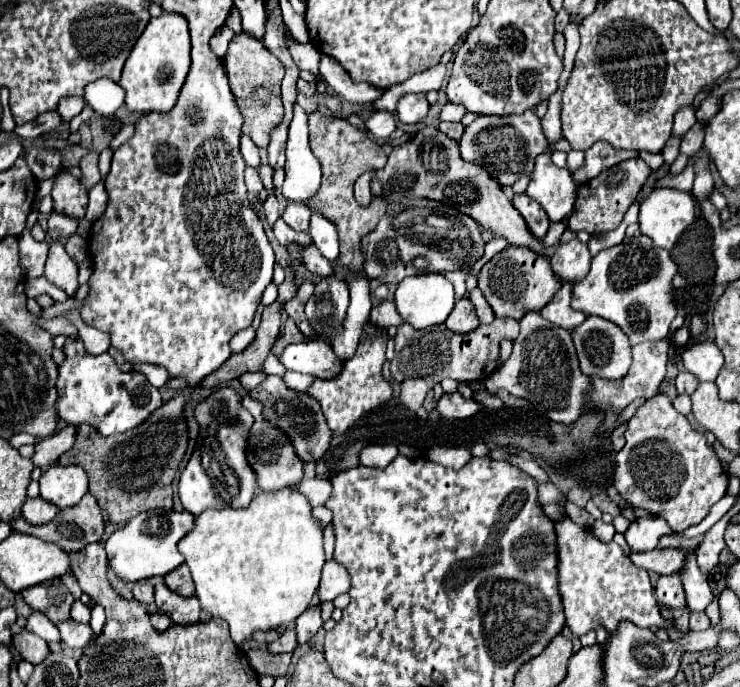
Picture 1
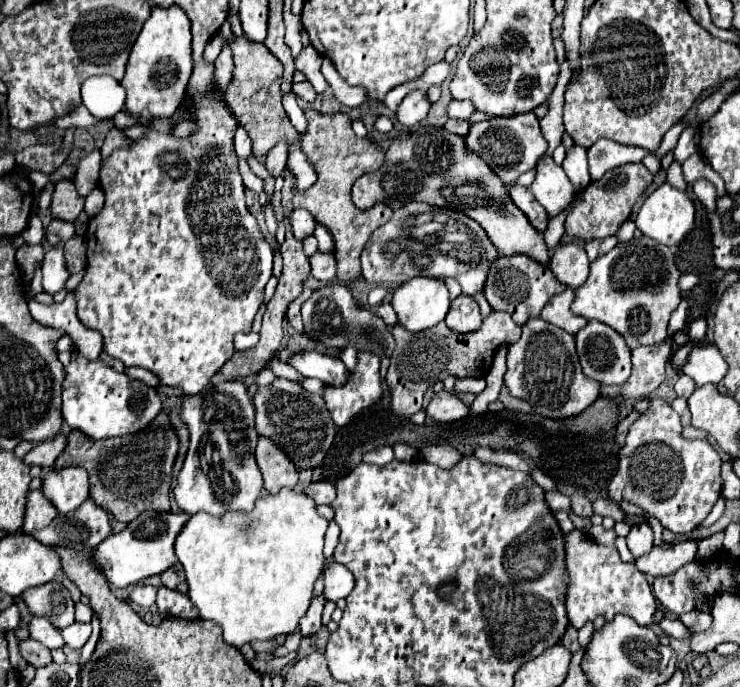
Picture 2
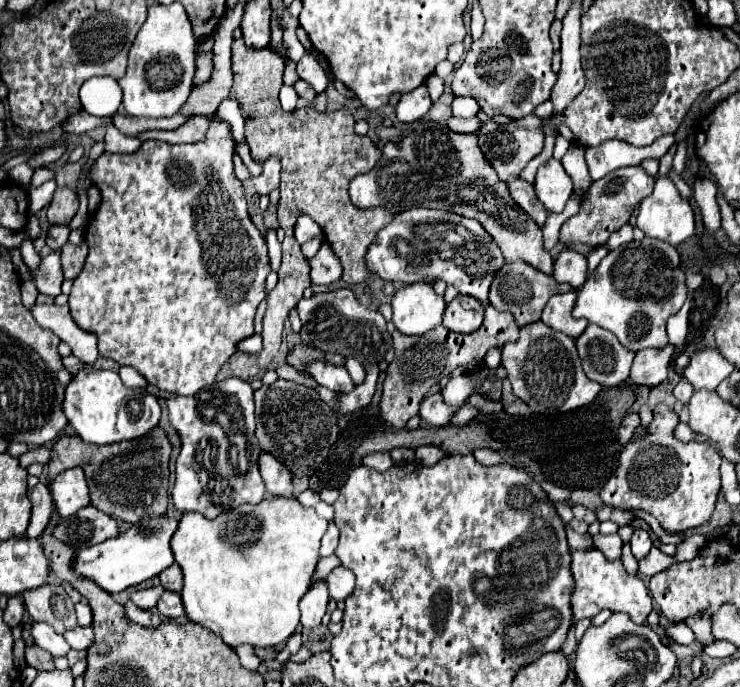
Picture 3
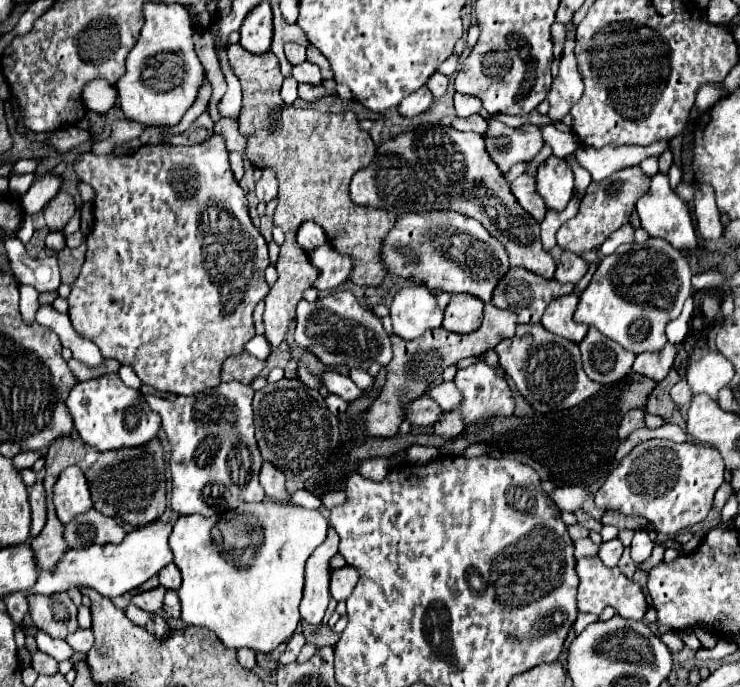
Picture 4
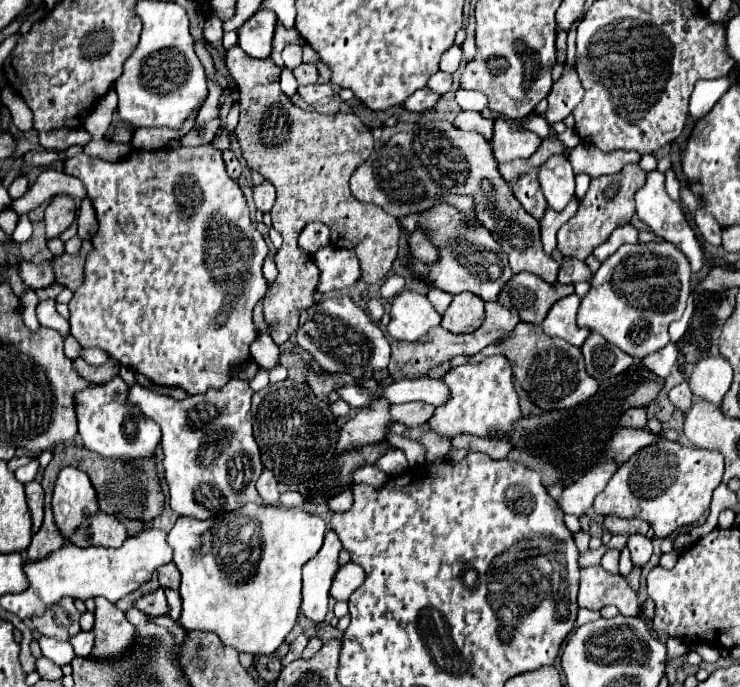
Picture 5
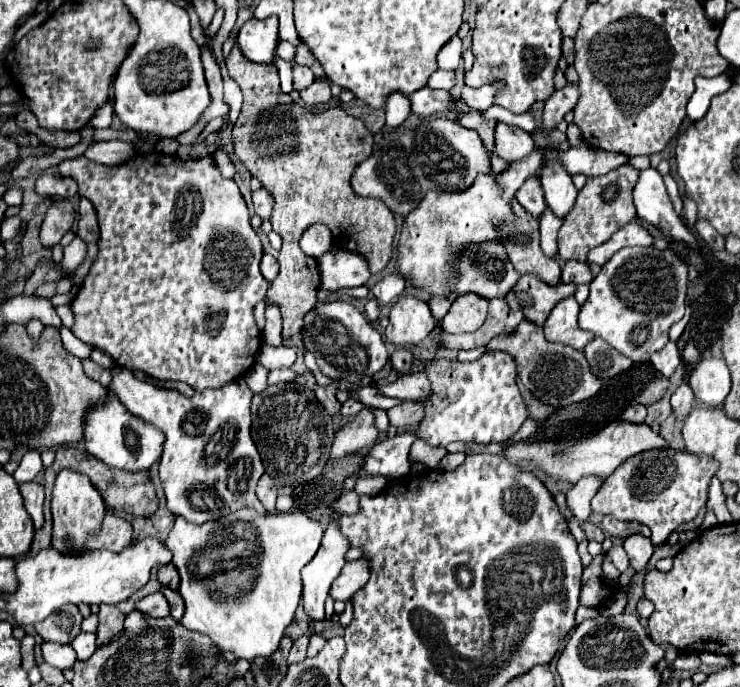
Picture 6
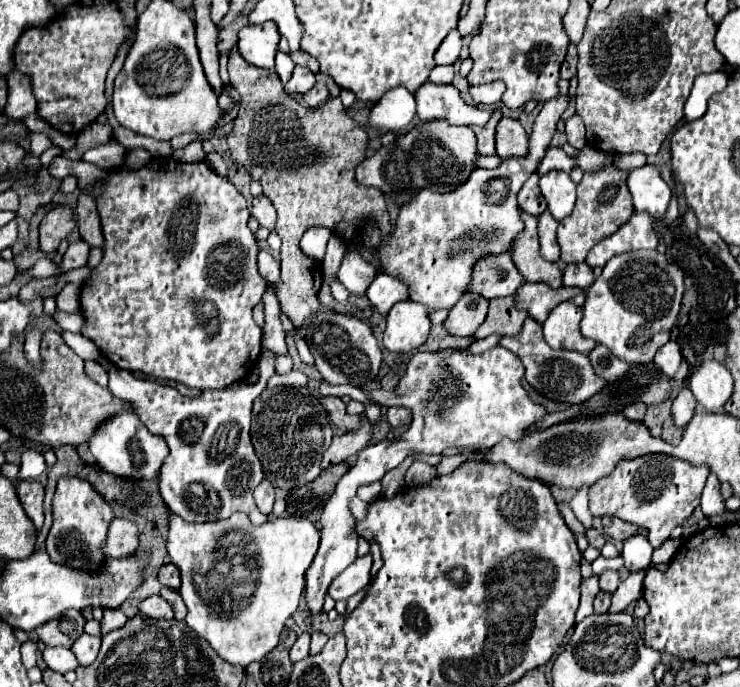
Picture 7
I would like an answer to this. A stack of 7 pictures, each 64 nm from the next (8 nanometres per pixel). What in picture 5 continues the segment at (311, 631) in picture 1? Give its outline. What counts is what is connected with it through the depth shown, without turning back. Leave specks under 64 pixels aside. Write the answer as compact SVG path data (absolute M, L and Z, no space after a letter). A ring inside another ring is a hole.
M332 530L327 531L324 544L314 558L310 558L304 568L302 586L302 614L312 622L320 624L328 612L328 590L334 574L338 572L338 554L342 550L340 538Z

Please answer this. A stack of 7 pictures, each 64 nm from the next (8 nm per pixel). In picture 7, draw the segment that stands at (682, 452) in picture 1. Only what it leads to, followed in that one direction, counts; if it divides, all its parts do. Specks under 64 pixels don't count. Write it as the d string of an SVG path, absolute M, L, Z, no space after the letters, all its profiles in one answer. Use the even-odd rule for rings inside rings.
M648 454L636 460L620 462L610 476L590 488L592 516L618 516L624 522L642 526L650 534L652 548L670 538L670 532L692 516L700 504L700 494L708 478L708 464L694 466L668 454Z

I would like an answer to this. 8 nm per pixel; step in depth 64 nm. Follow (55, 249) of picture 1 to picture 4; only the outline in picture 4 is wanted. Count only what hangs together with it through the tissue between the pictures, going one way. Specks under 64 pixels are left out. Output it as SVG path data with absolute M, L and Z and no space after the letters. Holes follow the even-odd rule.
M4 238L4 246L8 250L10 268L20 284L30 284L38 292L56 292L60 286L60 270L58 258L46 256L42 260L30 258L26 254L24 244L18 238Z

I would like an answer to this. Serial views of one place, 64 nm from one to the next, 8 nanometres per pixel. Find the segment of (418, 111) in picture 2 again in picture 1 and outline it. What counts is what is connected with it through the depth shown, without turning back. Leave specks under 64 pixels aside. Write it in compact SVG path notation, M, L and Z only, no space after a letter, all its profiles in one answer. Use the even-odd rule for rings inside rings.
M404 94L398 100L396 114L404 124L418 124L428 114L428 108L430 104L426 100L426 94Z

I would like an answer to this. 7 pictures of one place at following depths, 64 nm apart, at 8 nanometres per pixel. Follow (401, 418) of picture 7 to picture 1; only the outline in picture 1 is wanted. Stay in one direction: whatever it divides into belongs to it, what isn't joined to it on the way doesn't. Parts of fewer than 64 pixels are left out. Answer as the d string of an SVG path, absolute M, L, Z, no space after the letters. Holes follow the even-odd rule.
M458 392L444 394L440 398L440 404L438 404L438 412L444 418L460 418L460 420L464 420L464 418L474 416L478 410L480 410L480 404L476 400L466 400Z

